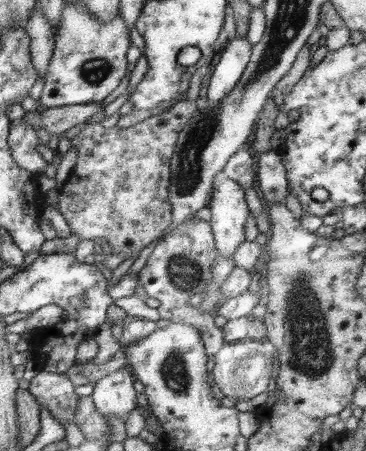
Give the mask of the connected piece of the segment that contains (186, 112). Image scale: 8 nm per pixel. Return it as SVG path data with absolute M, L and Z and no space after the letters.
M184 99L182 101L176 102L167 111L162 111L156 115L150 116L148 119L142 120L142 122L136 122L136 125L124 129L118 128L118 126L113 126L113 128L104 128L102 122L96 124L87 125L82 132L78 134L74 139L71 140L71 148L76 148L77 160L76 164L70 172L68 180L64 183L62 188L59 190L59 200L58 211L60 214L66 218L68 221L69 227L71 228L71 235L68 238L61 240L52 240L45 242L43 244L44 255L54 255L54 254L75 254L76 246L80 240L94 240L95 238L106 238L112 247L111 255L122 256L122 258L130 258L132 254L140 254L142 249L150 244L153 240L156 240L171 223L171 205L168 194L170 194L171 187L171 159L175 154L176 146L178 145L179 135L182 133L183 129L188 125L188 122L191 120L192 116L196 114L197 106L196 100L188 101Z

